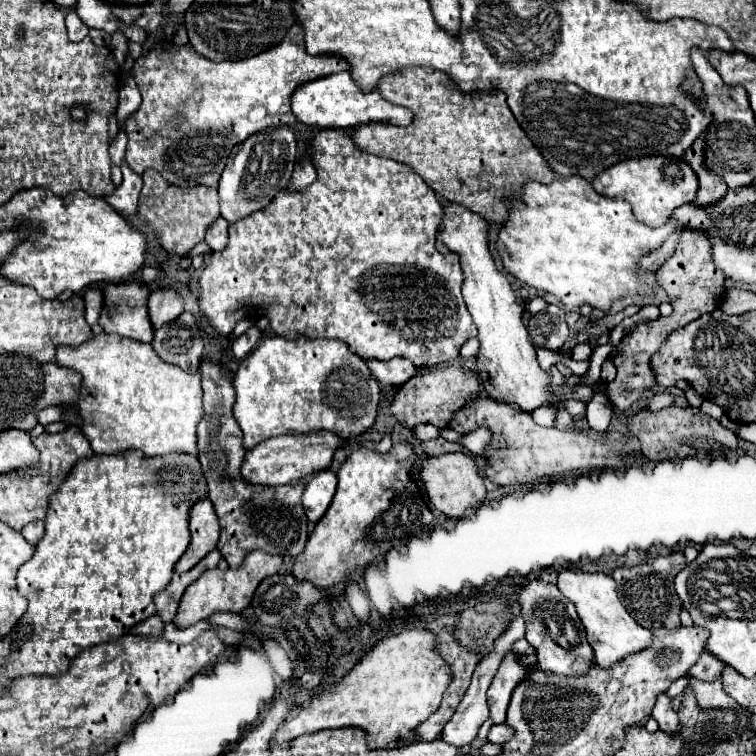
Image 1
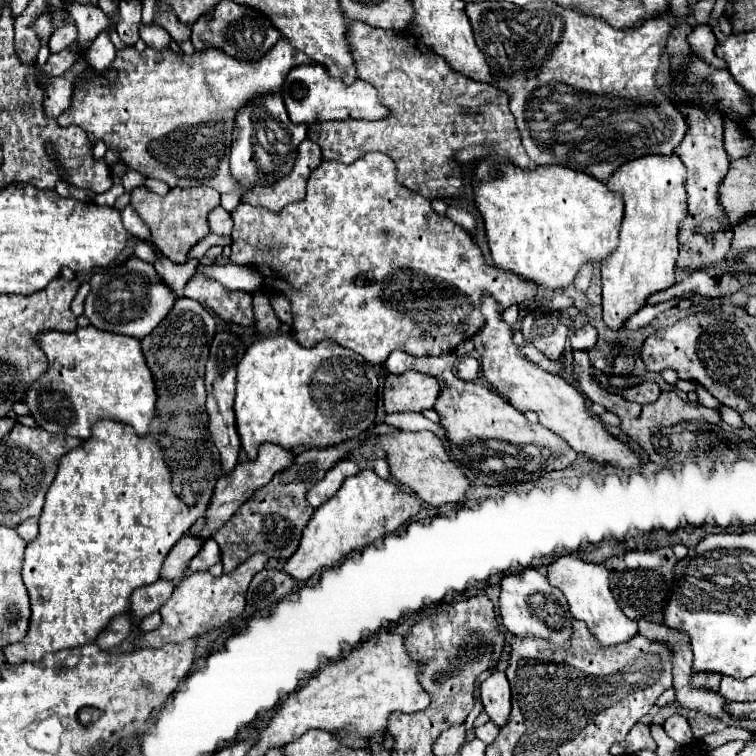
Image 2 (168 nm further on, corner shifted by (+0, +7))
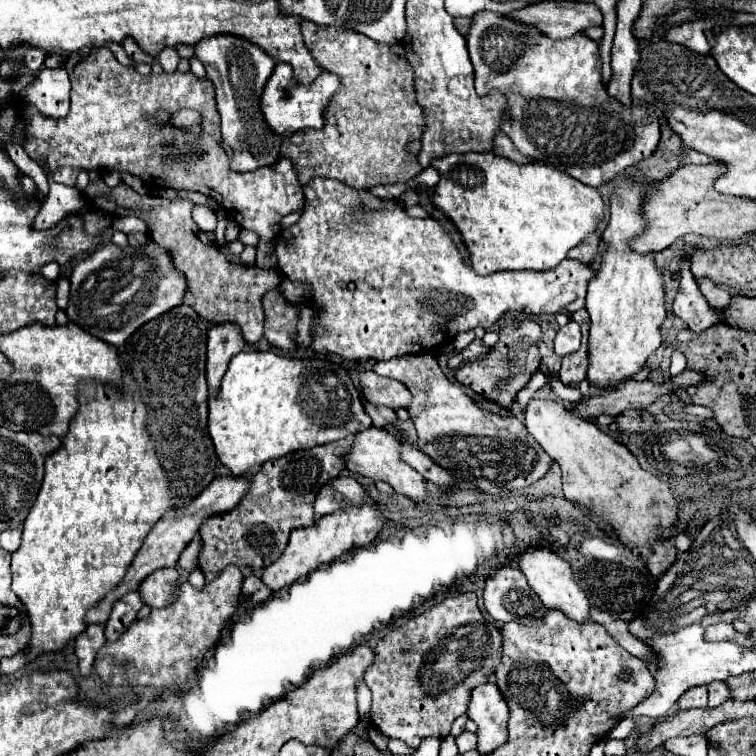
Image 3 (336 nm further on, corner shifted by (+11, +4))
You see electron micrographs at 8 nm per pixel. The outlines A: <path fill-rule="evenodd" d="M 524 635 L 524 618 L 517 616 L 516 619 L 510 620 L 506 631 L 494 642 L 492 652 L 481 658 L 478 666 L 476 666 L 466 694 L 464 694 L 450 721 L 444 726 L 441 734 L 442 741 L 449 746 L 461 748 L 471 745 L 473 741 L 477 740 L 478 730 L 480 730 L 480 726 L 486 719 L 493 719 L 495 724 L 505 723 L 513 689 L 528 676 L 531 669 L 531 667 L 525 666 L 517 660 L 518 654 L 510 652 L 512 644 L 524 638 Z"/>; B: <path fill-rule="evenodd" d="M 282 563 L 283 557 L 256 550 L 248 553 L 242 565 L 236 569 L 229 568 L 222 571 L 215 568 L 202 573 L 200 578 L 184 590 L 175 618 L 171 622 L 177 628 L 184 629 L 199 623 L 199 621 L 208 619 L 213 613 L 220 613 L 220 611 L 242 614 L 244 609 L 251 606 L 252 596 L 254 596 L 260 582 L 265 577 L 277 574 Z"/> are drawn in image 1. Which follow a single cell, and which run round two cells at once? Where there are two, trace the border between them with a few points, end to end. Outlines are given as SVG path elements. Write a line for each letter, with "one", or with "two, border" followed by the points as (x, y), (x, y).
A: two, border (509, 651), (500, 661), (486, 691), (489, 717)
B: one

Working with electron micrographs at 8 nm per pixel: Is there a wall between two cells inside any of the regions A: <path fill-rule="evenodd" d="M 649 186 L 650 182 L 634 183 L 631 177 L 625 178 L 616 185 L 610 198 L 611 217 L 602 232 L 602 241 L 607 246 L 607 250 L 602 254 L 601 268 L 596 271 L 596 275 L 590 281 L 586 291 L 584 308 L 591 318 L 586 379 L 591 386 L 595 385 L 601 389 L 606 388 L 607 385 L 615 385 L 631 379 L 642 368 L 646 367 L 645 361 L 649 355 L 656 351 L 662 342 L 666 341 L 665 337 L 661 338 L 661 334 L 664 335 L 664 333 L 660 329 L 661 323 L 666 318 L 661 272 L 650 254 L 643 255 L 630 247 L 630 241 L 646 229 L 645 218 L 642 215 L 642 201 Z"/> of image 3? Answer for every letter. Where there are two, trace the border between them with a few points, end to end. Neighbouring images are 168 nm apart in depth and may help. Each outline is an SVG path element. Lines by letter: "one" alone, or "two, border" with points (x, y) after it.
A: one

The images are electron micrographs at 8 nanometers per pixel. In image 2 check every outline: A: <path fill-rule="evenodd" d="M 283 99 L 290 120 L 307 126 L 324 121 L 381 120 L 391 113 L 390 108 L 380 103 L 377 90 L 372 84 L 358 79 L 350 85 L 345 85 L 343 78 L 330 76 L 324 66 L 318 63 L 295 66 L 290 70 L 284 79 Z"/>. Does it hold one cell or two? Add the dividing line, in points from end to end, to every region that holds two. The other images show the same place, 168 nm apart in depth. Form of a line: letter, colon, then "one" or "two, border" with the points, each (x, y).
A: one

